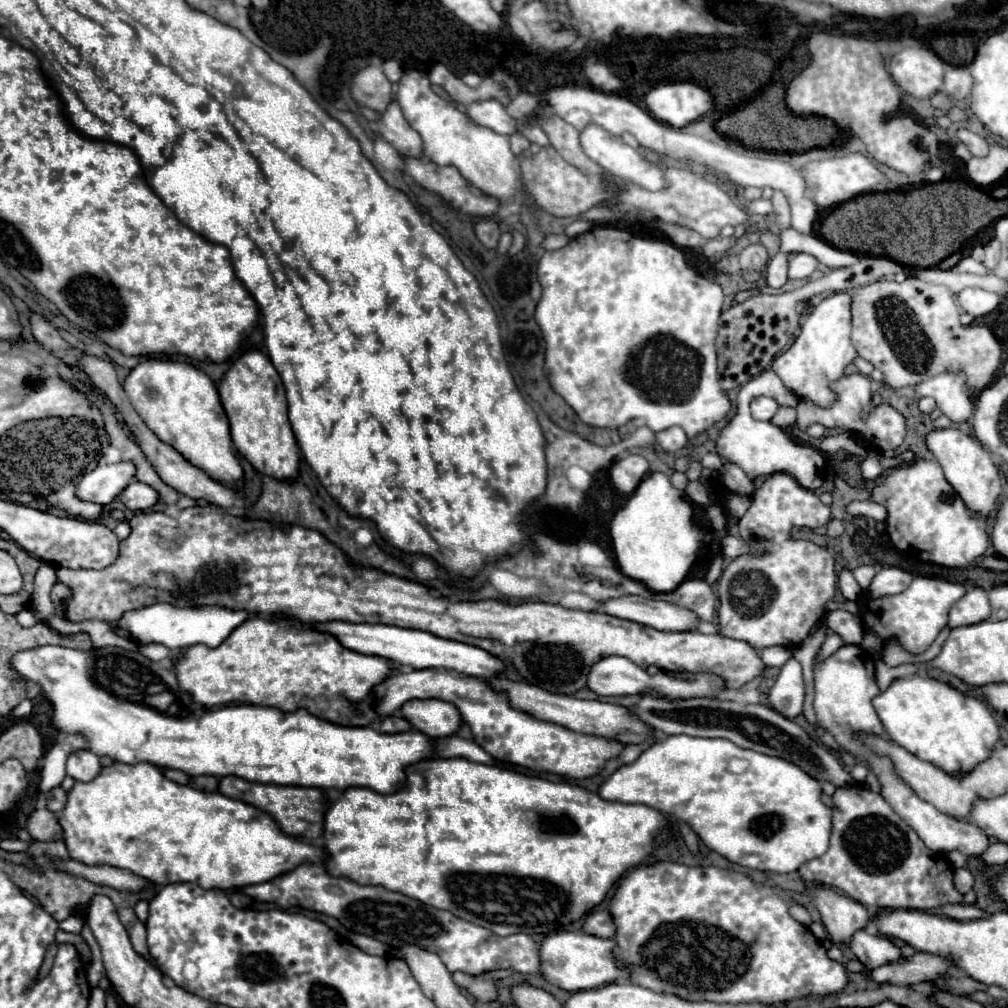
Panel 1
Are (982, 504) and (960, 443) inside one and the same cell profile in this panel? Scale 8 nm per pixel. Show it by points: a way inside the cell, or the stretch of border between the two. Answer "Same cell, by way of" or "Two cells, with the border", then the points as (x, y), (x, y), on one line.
Same cell, by way of (969, 472)

